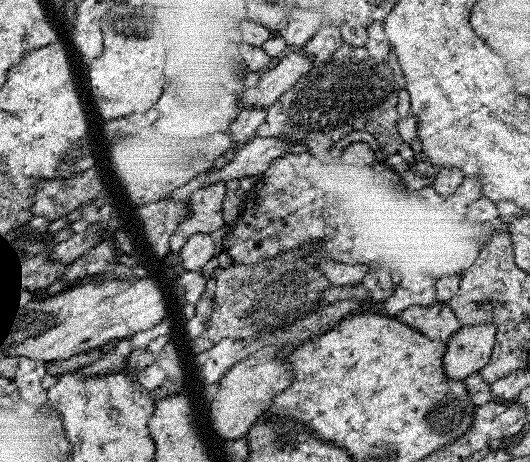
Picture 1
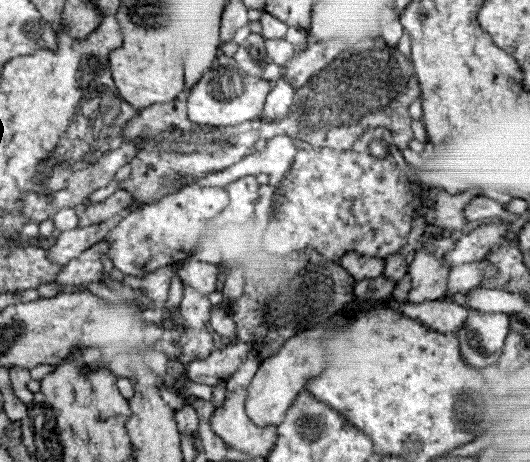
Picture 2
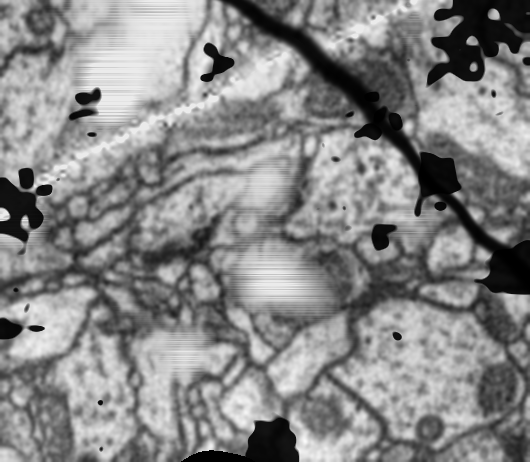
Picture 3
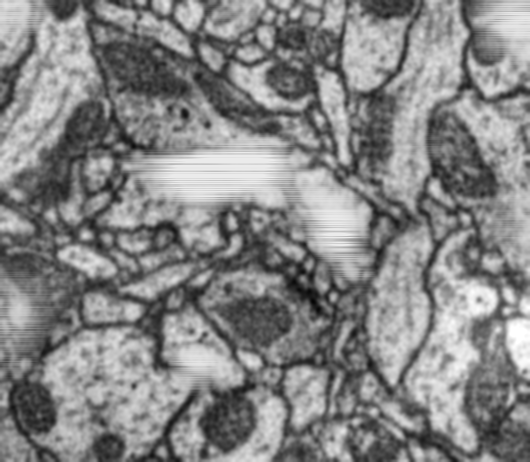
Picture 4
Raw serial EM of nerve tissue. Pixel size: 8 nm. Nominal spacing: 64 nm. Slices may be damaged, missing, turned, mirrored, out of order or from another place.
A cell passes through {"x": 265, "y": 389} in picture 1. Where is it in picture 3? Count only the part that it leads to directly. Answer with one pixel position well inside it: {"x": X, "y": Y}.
{"x": 293, "y": 373}

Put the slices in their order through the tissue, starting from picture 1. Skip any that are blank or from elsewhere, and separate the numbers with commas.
1, 2, 3, 4

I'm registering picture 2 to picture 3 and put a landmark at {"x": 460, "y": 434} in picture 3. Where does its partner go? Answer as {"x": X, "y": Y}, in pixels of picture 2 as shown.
{"x": 443, "y": 452}

